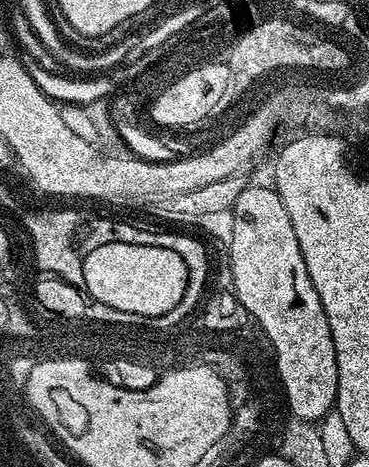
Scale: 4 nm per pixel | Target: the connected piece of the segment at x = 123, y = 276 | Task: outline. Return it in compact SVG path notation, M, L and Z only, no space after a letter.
M167 247L162 250L143 250L142 248L95 248L95 255L90 259L83 261L86 265L87 281L91 282L91 287L95 289L95 297L101 298L103 303L110 306L123 306L123 310L128 312L137 312L139 314L160 314L167 311L167 306L175 306L175 298L179 298L179 294L183 294L183 262L179 262L179 258L175 258L175 252L167 253Z

